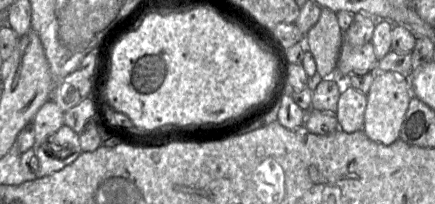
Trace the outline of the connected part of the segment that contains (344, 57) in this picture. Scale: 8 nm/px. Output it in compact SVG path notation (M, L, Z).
M343 32L343 43L337 60L336 76L338 78L346 79L351 74L377 72L378 61L371 43L361 47L352 46L344 40Z

